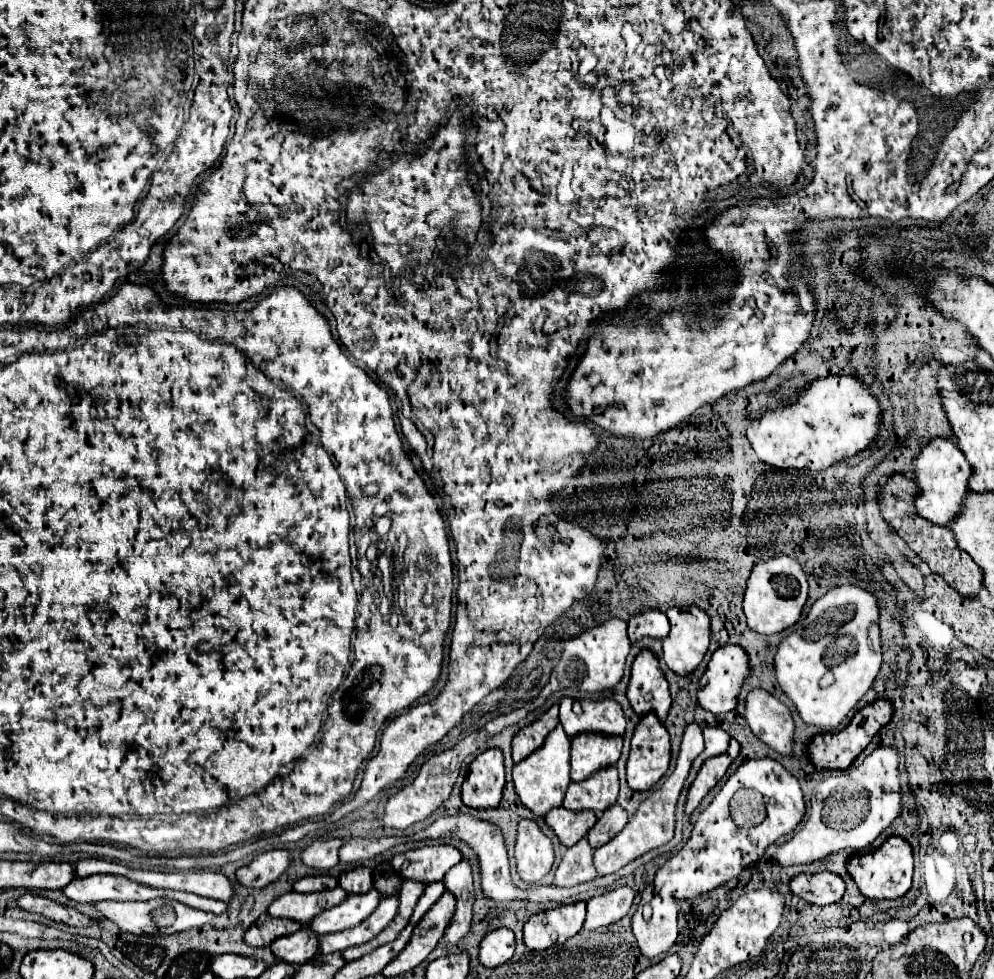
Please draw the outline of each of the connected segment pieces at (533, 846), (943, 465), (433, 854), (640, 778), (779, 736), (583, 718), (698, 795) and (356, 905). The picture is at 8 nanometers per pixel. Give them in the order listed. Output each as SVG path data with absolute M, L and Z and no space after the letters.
M530 818L520 820L516 840L516 870L526 882L538 882L554 864L552 840Z
M938 436L930 438L924 446L920 446L920 452L914 456L912 466L914 466L914 482L918 486L918 494L914 496L916 512L934 524L948 526L952 518L960 512L962 496L968 492L966 480L972 468L968 466L964 454L958 450L952 438Z
M434 844L396 854L392 858L392 866L404 878L432 884L440 882L446 876L446 872L460 860L462 852L452 844Z
M654 712L640 718L628 758L628 786L636 792L654 786L670 764L670 738Z
M756 688L746 696L746 722L750 730L780 754L792 752L794 722L790 710L770 692Z
M572 698L560 700L560 724L568 736L580 732L600 732L600 734L624 734L626 718L620 704L612 698L602 700L578 700L574 708Z
M732 738L730 740L730 746L724 754L716 756L716 758L708 758L708 762L704 762L702 770L698 772L696 780L692 782L690 790L688 790L688 798L686 798L686 806L684 806L684 812L690 816L694 812L694 808L700 804L700 800L722 780L722 776L726 774L730 762L738 756L738 742Z
M374 888L366 894L348 894L348 898L340 906L332 910L324 910L324 914L318 914L310 922L310 928L316 934L328 934L328 932L354 928L376 910L380 900L382 900L382 894L376 892Z

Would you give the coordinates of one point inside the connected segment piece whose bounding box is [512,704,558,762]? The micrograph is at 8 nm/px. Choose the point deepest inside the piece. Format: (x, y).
(528, 738)

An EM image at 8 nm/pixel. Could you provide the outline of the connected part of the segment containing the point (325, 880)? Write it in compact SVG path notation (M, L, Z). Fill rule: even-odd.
M306 876L294 882L296 892L322 892L322 890L332 890L338 886L338 880L334 876Z

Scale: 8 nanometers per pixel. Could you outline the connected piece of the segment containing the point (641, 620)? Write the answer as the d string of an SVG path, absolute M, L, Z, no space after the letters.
M646 608L628 618L628 636L632 642L636 642L642 636L664 638L664 634L668 634L668 630L670 630L670 622L668 622L666 614L658 608Z

